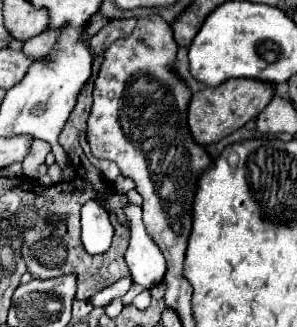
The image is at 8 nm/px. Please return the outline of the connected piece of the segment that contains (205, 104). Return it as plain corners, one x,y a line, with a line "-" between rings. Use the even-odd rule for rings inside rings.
227,80
219,88
205,88
191,96
191,104
187,106
187,126
193,134
193,140
199,146
209,146
239,130
245,122
255,118
273,98
271,84
259,84
259,80

